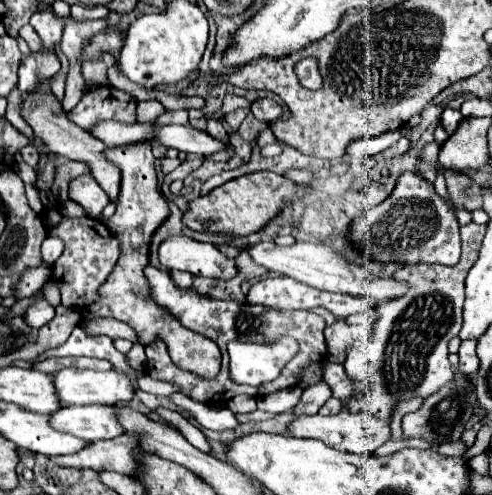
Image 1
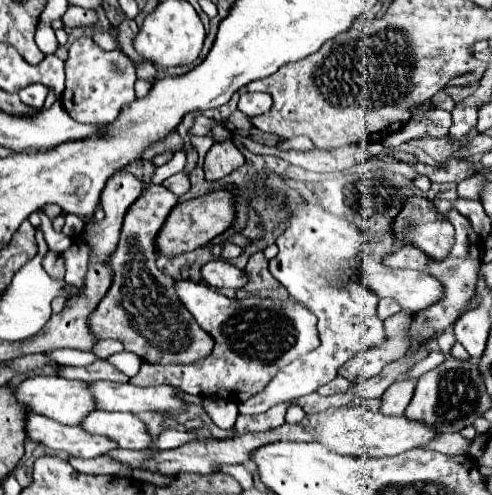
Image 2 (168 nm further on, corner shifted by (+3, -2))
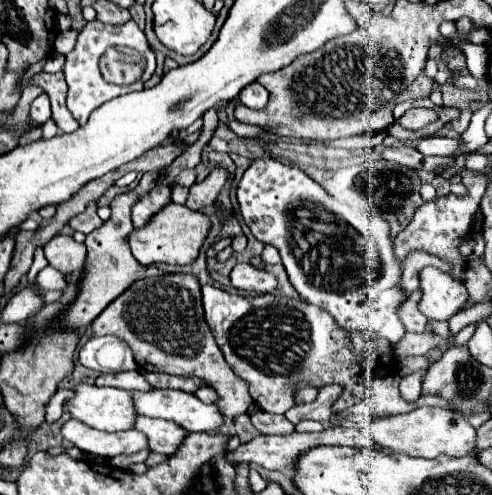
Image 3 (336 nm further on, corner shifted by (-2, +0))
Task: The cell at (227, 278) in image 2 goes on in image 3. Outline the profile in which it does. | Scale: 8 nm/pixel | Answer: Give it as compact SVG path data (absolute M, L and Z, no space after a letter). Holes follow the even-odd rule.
M237 264L231 274L231 284L239 290L247 290L247 292L257 292L257 294L265 294L265 292L273 292L277 288L277 280L273 274L255 268L251 264Z

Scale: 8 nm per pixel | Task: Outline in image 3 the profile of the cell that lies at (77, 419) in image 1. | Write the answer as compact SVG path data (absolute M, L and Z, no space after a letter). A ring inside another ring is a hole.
M135 416L133 428L147 436L149 448L153 452L161 452L161 454L167 454L167 456L177 452L179 444L183 442L183 438L187 434L175 422L159 420L159 418L147 418L147 416Z

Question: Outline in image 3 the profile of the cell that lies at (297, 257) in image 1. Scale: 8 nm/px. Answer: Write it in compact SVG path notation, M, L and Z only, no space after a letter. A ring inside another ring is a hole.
M433 266L421 270L419 288L419 310L429 320L449 320L467 302L465 284Z

